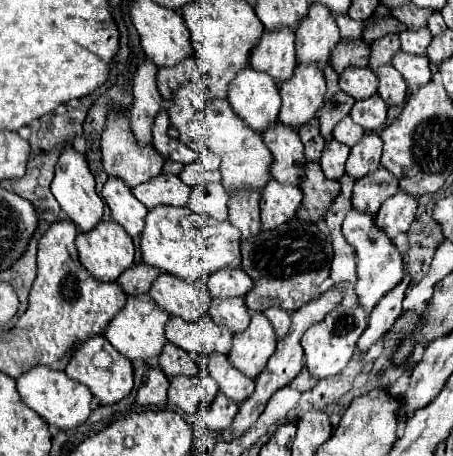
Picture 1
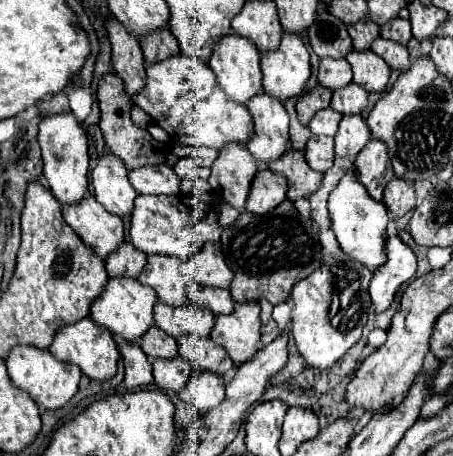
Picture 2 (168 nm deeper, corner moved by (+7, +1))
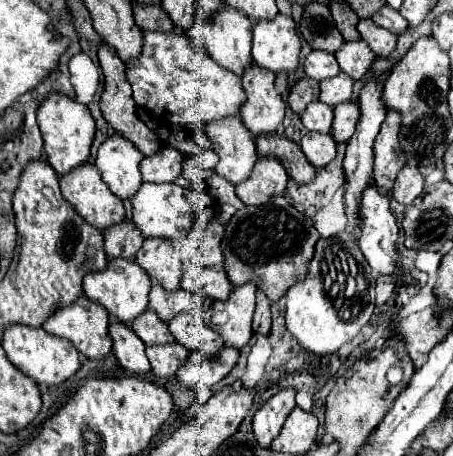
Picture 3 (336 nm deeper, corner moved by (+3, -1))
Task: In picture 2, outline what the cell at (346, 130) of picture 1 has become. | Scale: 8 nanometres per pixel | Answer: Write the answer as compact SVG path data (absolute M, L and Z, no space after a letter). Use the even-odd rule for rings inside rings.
M331 107L327 109L321 109L313 121L309 123L309 129L313 135L329 135L329 137L335 137L335 133L339 131L339 117L343 117L341 113L333 111Z

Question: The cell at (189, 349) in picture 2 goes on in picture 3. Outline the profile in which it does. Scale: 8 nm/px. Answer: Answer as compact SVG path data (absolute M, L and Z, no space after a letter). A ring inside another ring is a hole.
M183 311L183 315L175 315L175 319L169 323L169 331L177 343L187 347L187 351L203 349L213 357L223 347L223 339L219 339L219 335L215 335L215 331L203 323L199 311Z

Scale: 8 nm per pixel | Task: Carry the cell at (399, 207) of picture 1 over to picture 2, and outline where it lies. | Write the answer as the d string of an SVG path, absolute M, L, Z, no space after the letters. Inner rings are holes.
M393 177L391 183L387 185L385 193L383 193L383 203L393 213L395 219L397 217L403 217L407 211L411 211L415 207L413 183Z

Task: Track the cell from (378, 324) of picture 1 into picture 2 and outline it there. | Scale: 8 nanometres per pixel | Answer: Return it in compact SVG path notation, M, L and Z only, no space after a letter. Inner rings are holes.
M395 233L395 239L387 239L387 261L373 273L369 285L369 295L375 313L383 313L389 309L401 283L411 279L415 271L417 271L415 253Z

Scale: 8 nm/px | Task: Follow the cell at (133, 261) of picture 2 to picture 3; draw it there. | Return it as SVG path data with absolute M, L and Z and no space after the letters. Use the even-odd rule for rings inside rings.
M123 219L123 223L117 223L117 227L109 227L105 237L105 253L115 259L115 257L125 257L125 259L135 259L135 253L139 251L143 243L141 231L133 225L133 221Z

